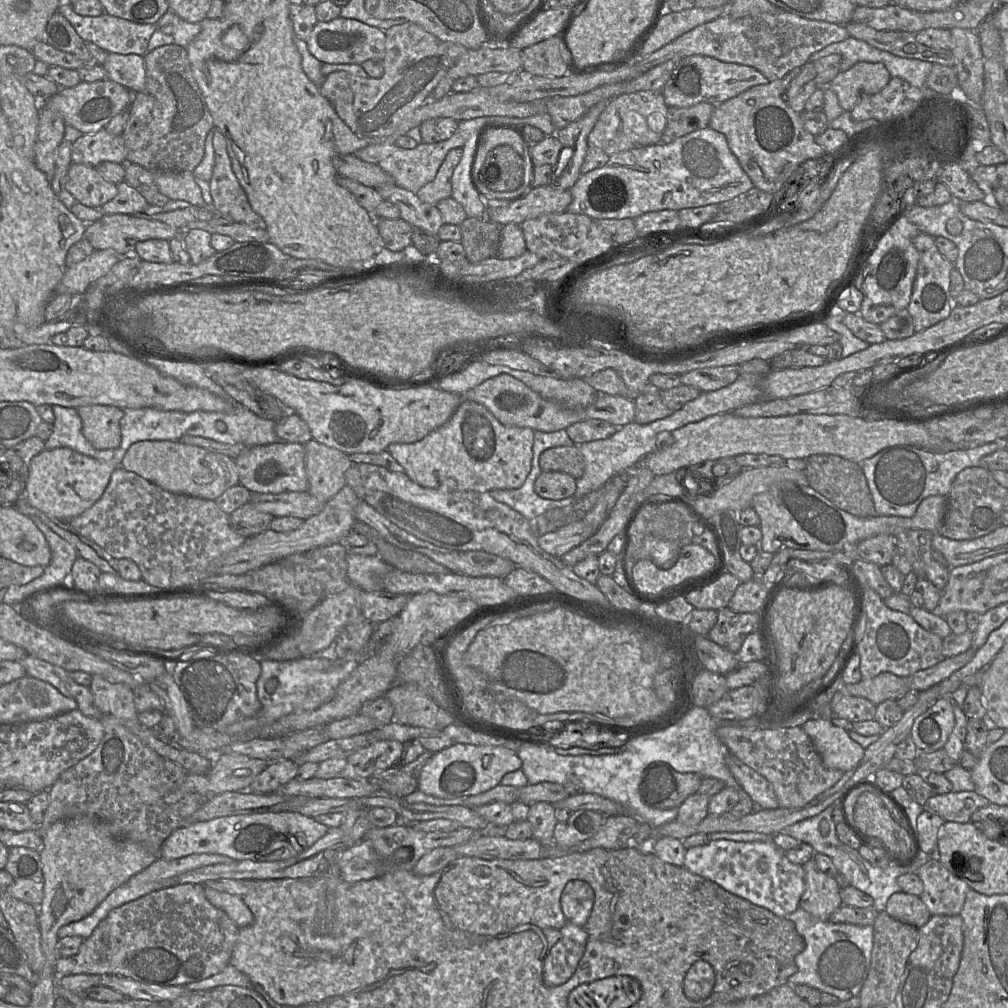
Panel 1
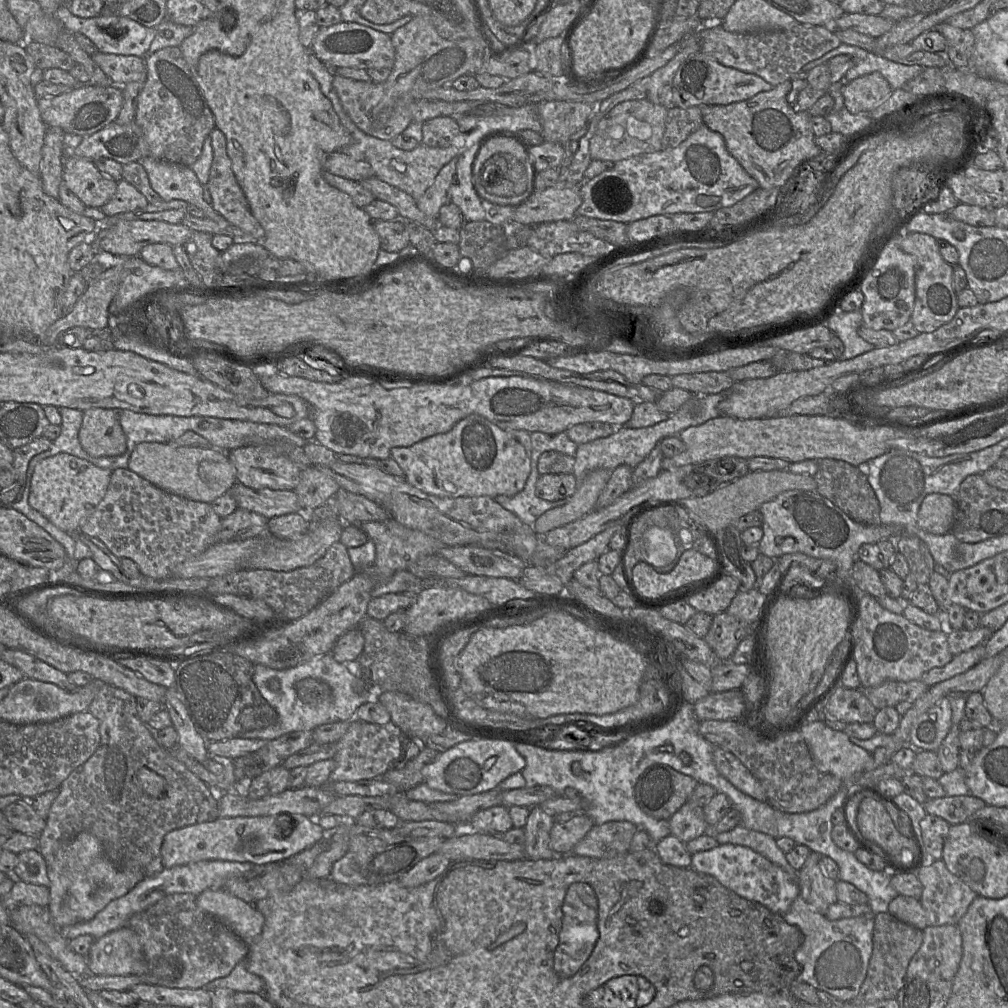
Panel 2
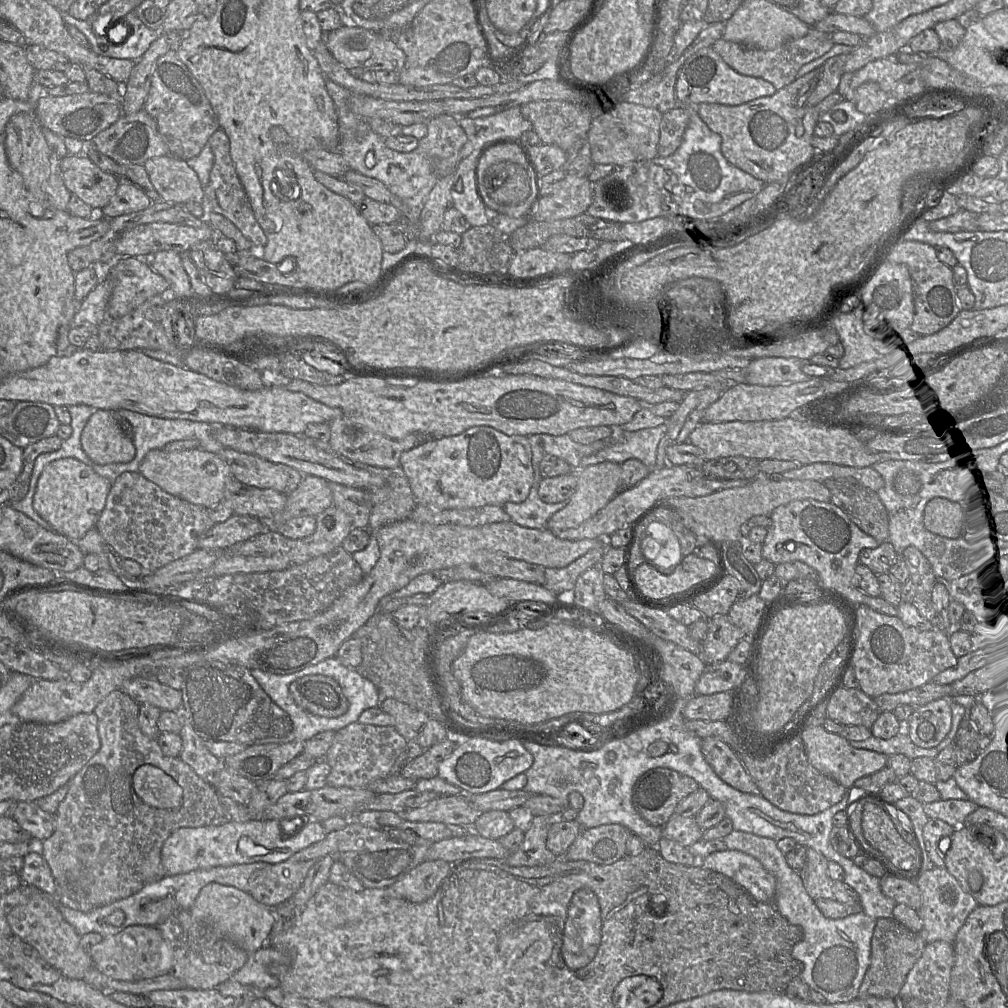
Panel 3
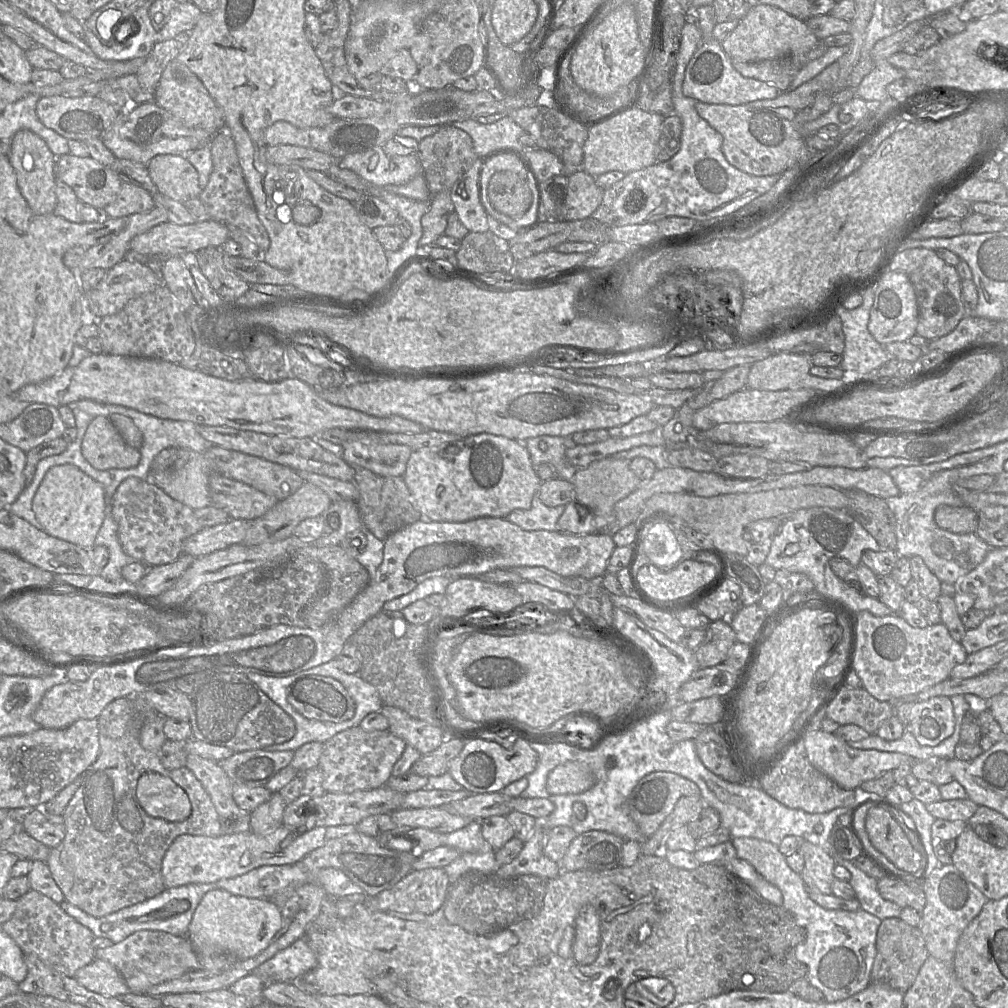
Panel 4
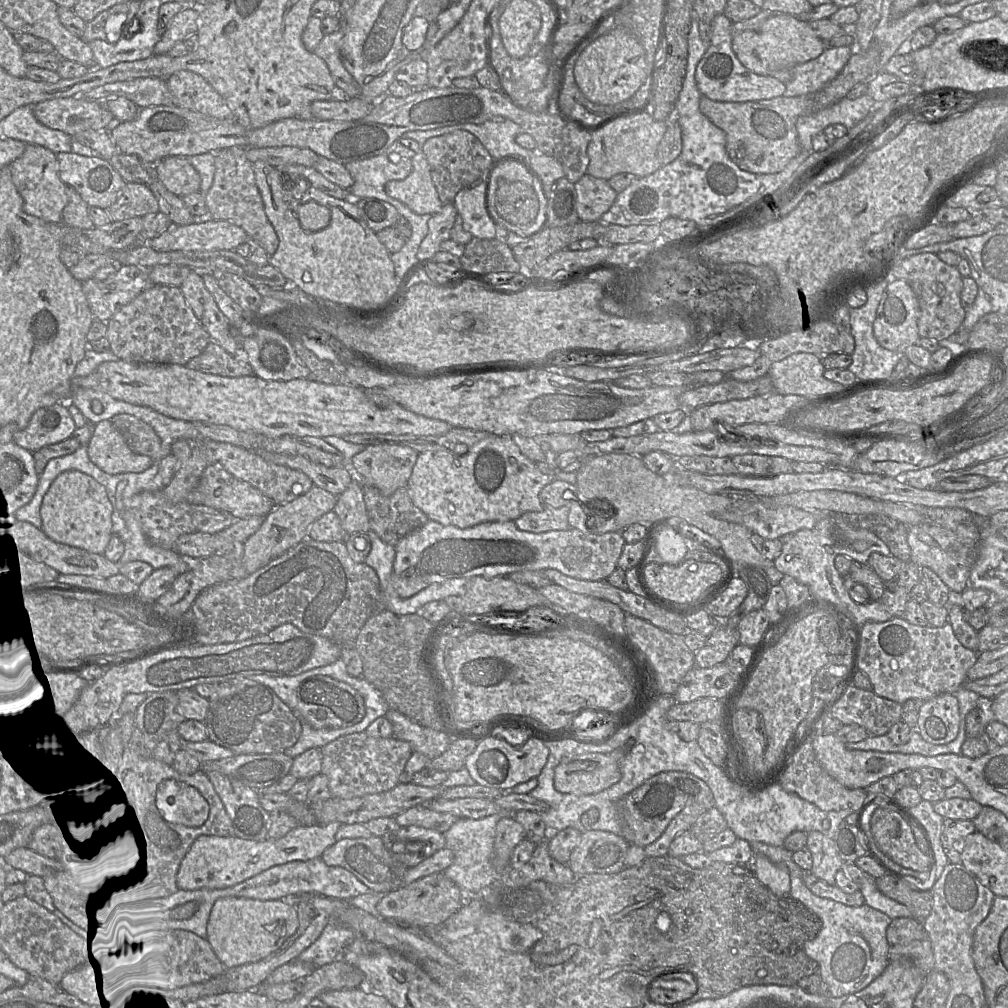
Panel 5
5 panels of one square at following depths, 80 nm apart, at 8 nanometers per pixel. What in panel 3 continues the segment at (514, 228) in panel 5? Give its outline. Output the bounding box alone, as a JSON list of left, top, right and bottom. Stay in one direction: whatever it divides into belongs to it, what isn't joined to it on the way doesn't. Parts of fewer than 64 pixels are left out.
[476,145,539,217]

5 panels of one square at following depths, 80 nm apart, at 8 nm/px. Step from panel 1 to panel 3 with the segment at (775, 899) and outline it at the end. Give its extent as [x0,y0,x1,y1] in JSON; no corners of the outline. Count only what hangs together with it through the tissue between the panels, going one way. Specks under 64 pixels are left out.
[696,849,776,904]

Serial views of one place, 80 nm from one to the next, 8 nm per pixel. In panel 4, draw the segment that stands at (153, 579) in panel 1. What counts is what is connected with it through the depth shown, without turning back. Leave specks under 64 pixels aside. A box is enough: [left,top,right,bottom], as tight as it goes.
[112,477,203,567]

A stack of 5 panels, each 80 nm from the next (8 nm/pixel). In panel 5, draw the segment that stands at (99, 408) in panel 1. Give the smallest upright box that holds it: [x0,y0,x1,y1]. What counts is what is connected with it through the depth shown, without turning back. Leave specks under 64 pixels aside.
[86,420,153,474]

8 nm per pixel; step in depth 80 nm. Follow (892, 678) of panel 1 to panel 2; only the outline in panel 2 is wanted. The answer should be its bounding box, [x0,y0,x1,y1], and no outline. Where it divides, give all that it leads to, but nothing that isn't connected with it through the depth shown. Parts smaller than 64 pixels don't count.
[860,680,928,710]

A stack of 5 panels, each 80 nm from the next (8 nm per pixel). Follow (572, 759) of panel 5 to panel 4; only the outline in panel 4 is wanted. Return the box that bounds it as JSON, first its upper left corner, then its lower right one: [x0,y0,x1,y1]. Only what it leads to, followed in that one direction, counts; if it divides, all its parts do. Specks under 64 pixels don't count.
[547,761,596,794]

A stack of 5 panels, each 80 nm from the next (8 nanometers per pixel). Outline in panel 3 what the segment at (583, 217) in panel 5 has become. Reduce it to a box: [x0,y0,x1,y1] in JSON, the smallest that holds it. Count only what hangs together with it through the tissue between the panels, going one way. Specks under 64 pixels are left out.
[528,173,592,222]

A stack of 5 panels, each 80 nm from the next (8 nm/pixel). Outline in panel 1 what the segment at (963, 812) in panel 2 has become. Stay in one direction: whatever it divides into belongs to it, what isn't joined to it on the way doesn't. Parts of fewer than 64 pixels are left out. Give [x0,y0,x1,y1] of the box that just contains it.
[924,791,991,823]

